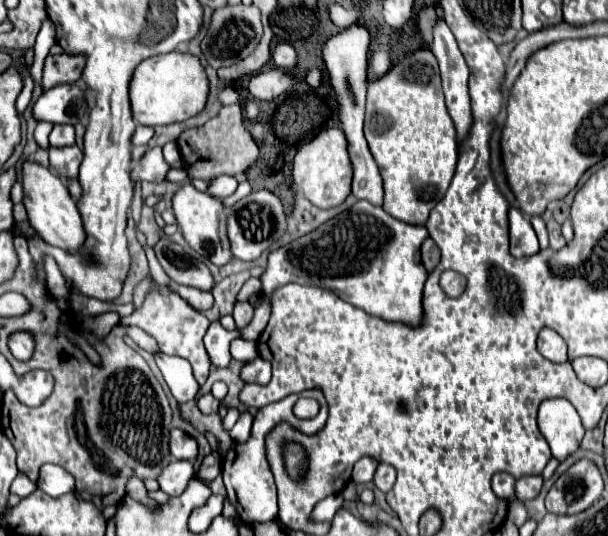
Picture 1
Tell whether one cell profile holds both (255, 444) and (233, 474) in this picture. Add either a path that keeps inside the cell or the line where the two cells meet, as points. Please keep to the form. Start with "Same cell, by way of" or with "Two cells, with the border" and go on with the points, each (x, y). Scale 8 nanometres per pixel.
Same cell, by way of (250, 463)

